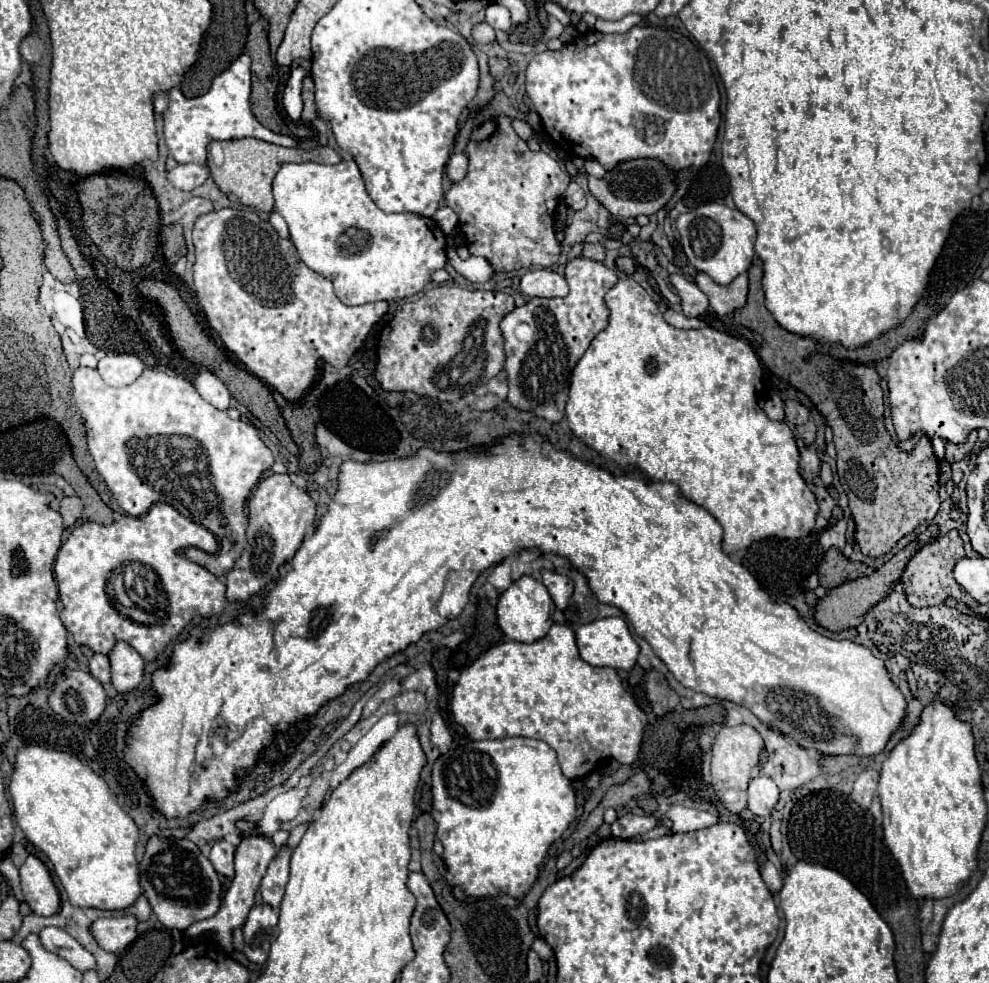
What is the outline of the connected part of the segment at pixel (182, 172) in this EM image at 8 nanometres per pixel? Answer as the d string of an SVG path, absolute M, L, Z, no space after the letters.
M196 163L176 165L172 171L168 171L168 181L182 191L192 191L204 185L208 177L210 177L210 169L206 165L196 165Z

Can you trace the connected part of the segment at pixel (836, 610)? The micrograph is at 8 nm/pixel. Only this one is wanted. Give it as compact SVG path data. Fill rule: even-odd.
M930 525L926 531L922 531L918 535L916 541L912 541L908 547L904 547L902 551L898 551L888 563L884 563L876 573L872 573L870 577L860 577L856 581L846 581L842 583L840 587L834 587L826 593L826 597L818 599L816 603L816 609L814 609L814 619L820 627L828 629L828 631L842 631L842 629L848 629L848 627L858 627L860 625L860 619L864 617L864 613L868 609L872 609L880 599L884 599L884 595L890 595L892 587L898 583L906 563L910 561L910 557L914 553L918 553L924 545L932 543L934 539L938 539L938 527L936 525Z

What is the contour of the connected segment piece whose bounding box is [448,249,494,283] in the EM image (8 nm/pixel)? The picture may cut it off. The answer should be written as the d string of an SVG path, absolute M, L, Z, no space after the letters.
M448 249L448 263L456 269L456 273L460 273L462 277L466 277L472 283L486 283L494 275L494 271L486 259L480 259L480 257L460 259L456 249Z

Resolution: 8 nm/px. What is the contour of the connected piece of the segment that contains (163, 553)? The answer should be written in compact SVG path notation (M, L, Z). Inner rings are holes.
M156 503L142 517L120 515L110 525L98 525L86 521L72 529L66 543L60 547L54 577L62 599L62 623L72 633L78 645L88 645L96 653L108 655L116 641L130 643L146 661L152 661L166 645L180 635L180 631L198 615L220 615L226 603L226 587L204 567L188 561L178 549L195 546L208 553L215 553L219 544L216 537L202 525L186 519L168 503ZM142 559L150 565L168 591L168 619L164 625L136 625L128 617L122 617L106 593L106 579L112 569L124 561Z

